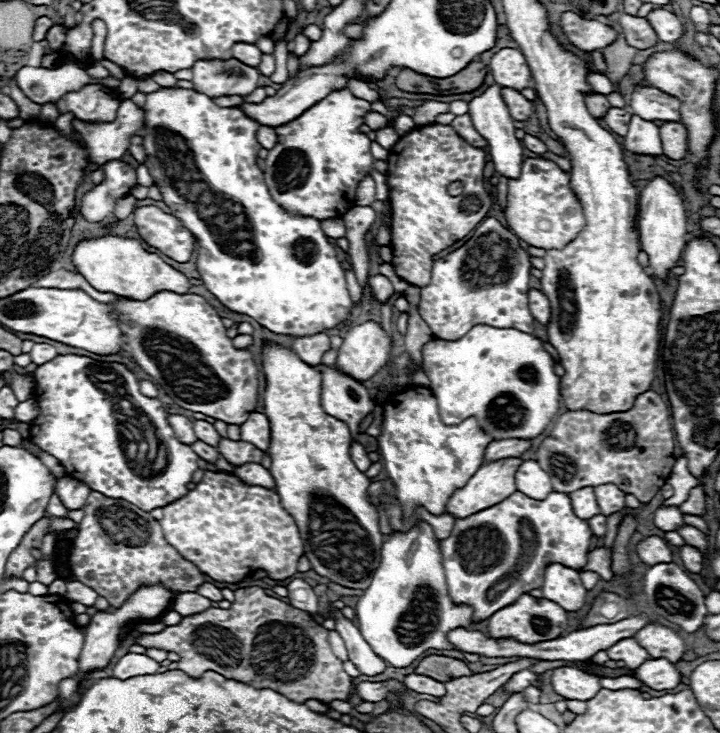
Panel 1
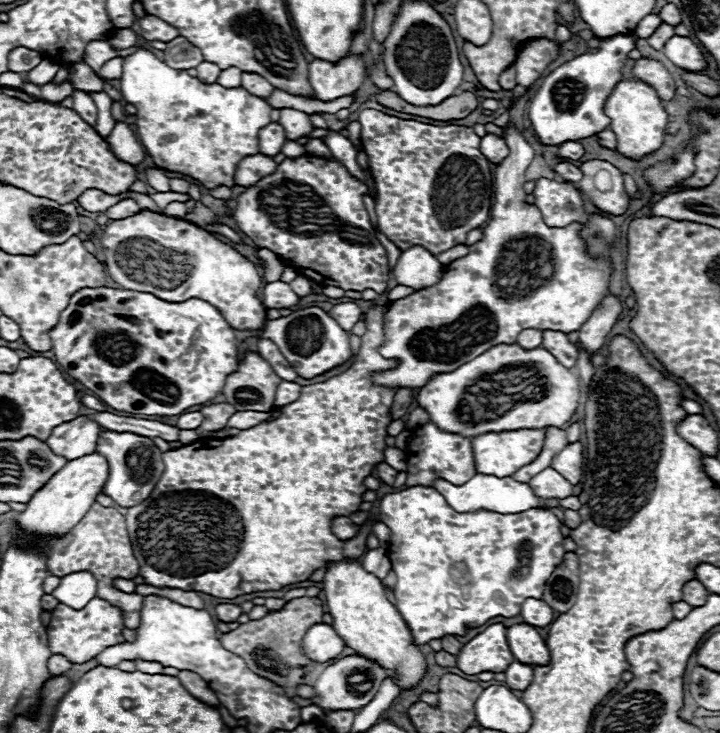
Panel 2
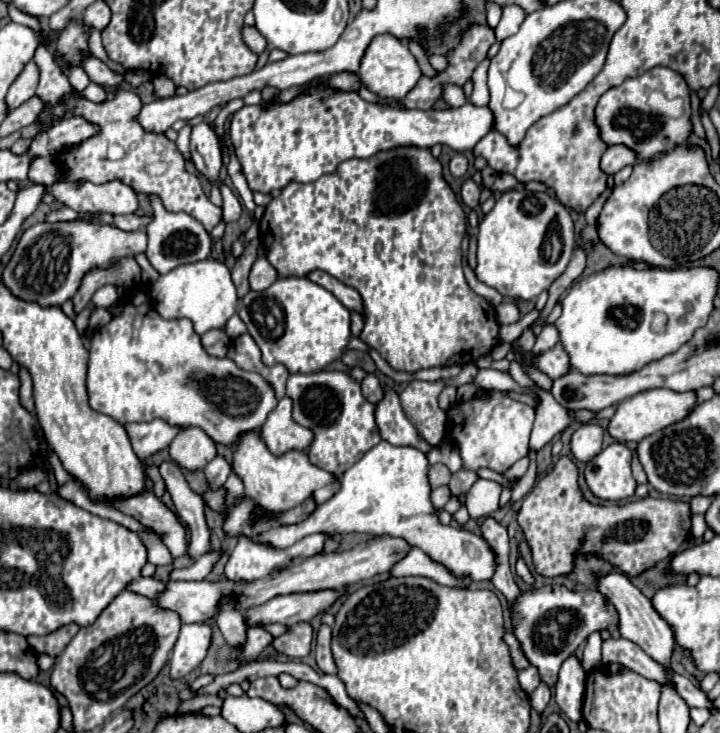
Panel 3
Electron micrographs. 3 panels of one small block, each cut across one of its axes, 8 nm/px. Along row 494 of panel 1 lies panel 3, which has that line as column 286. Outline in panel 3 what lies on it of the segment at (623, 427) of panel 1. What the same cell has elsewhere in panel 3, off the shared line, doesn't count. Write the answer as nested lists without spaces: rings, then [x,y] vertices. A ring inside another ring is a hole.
[[[300,622],[300,624],[292,626],[288,634],[284,634],[280,638],[274,638],[272,644],[278,652],[284,652],[284,654],[294,656],[294,658],[302,658],[310,652],[312,638],[314,638],[312,626],[308,622]]]

